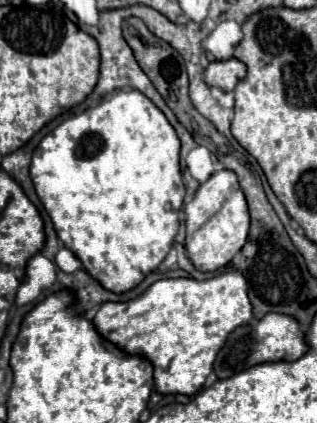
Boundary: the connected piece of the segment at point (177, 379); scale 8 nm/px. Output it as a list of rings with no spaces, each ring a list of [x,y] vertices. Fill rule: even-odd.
[[[230,269],[226,273],[220,273],[204,281],[196,281],[190,277],[160,279],[160,281],[154,281],[136,299],[130,299],[124,303],[102,303],[100,311],[94,317],[94,327],[104,339],[118,345],[120,349],[128,353],[146,355],[156,369],[154,383],[160,393],[196,395],[202,389],[206,377],[210,375],[214,367],[214,359],[222,349],[222,345],[226,343],[228,335],[240,325],[250,323],[252,317],[254,315],[252,315],[252,303],[248,297],[248,281],[242,271]]]

